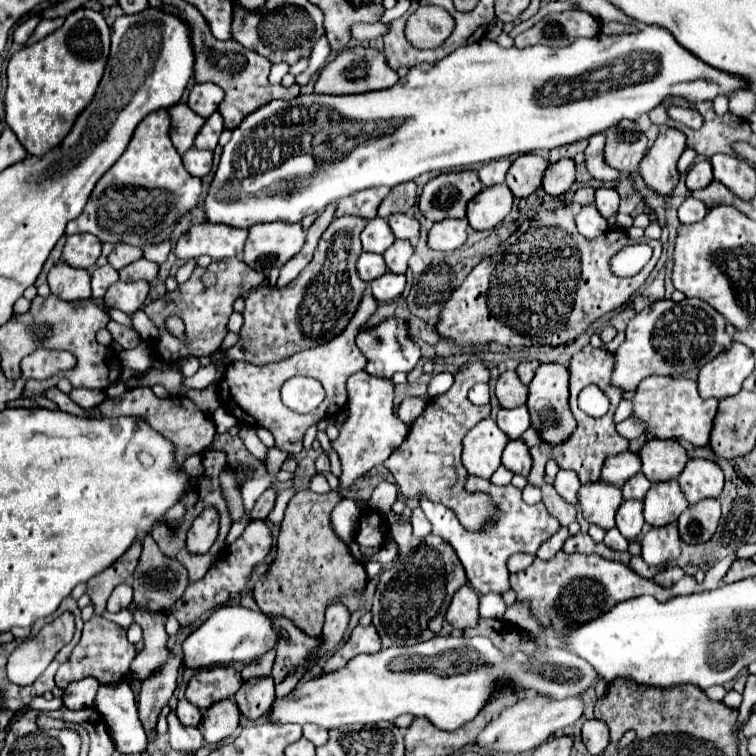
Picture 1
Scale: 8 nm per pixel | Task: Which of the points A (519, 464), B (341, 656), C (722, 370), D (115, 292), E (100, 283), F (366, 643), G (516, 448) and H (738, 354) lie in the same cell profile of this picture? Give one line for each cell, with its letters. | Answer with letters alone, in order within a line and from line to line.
A G
B F
C H
D
E

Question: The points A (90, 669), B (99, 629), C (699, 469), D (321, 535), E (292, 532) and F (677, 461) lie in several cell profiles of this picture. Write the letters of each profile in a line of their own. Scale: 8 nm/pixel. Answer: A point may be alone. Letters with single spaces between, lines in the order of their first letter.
A B
C
D E
F

